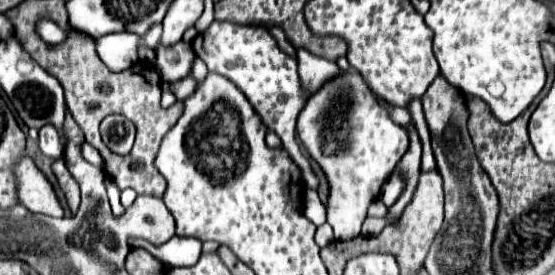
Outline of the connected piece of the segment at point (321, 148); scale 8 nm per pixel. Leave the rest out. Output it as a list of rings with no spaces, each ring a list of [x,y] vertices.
[[[349,68],[311,94],[299,114],[297,134],[309,156],[327,174],[331,186],[327,222],[333,226],[335,240],[359,236],[369,204],[377,200],[387,174],[393,172],[407,152],[407,130],[393,122],[391,114],[379,104],[363,76]]]

